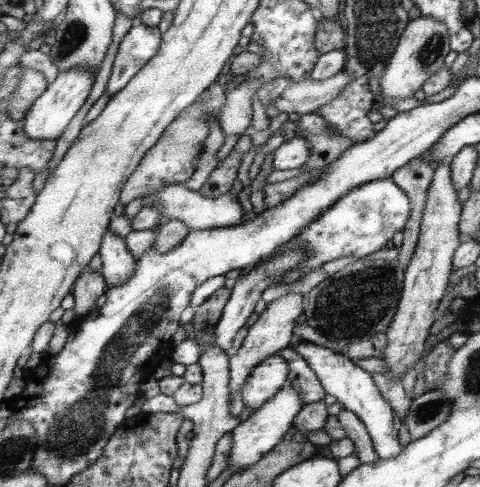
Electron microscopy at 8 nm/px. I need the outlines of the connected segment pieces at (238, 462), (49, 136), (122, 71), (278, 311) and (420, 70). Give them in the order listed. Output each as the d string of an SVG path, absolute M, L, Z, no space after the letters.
M287 383L274 398L254 411L246 422L241 422L240 426L231 431L233 448L229 452L227 466L234 466L236 470L244 470L259 462L281 442L286 433L293 432L293 422L303 406L299 390Z
M72 67L58 73L46 90L32 103L25 114L26 136L32 140L58 140L68 123L90 96L95 74L84 67Z
M142 22L133 24L119 44L105 92L114 95L121 91L134 78L134 75L157 54L162 39L163 34L157 26L146 25Z
M288 292L274 301L267 303L266 309L259 314L258 320L249 326L248 333L243 341L243 345L230 354L229 358L229 392L232 396L242 390L250 378L251 372L263 360L269 358L278 351L284 350L290 346L292 340L295 338L294 328L297 320L303 314L303 302L306 296L302 294L293 294Z
M422 16L409 21L403 30L399 43L386 63L386 70L379 76L379 85L384 98L404 100L412 98L413 92L420 90L426 80L444 66L444 58L451 51L449 30L445 22L431 16Z

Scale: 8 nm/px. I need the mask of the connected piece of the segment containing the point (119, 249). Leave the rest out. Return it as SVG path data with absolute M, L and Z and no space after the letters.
M107 230L101 243L102 277L108 287L116 287L132 277L137 260L127 249L126 241L117 232Z

